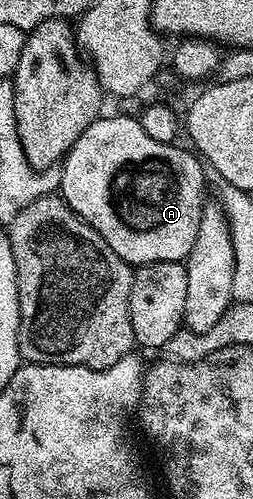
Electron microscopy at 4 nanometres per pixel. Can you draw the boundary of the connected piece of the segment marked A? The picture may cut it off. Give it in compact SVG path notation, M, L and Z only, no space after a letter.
M114 114L115 116L107 115L100 115L99 119L93 121L83 131L81 138L77 138L77 142L73 142L73 146L67 151L66 156L63 157L59 174L59 192L63 197L63 201L86 224L93 226L93 230L97 230L97 234L101 234L101 238L105 238L105 242L109 242L109 246L113 246L113 254L117 254L126 264L142 266L144 264L156 264L158 260L186 261L193 250L193 246L197 242L197 230L201 226L201 218L203 217L203 206L205 203L205 197L203 197L204 161L194 151L188 150L186 152L185 149L179 148L180 146L176 146L175 144L157 142L157 138L149 138L149 134L145 134L145 130L140 126L138 119L134 116L125 116L122 114Z

